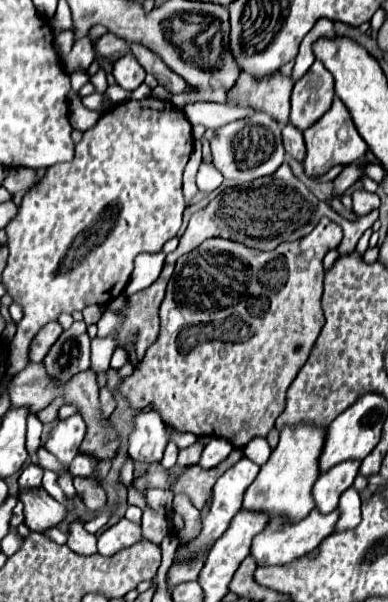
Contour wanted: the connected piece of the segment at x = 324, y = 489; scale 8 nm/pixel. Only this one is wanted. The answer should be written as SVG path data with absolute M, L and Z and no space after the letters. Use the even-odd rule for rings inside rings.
M347 460L347 462L339 464L339 468L331 468L331 472L327 472L327 476L319 476L319 480L313 488L313 496L315 496L317 508L323 514L329 514L337 508L341 492L345 492L347 488L353 486L357 472L359 472L359 464L355 464L355 460Z

